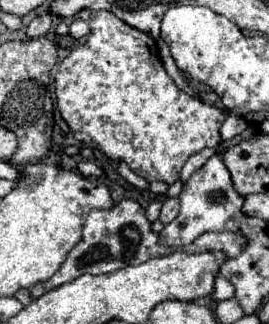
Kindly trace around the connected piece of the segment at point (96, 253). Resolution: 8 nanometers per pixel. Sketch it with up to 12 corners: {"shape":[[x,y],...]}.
{"shape":[[93,209],[83,239],[39,299],[83,273],[101,275],[175,249],[159,245],[145,209]]}

